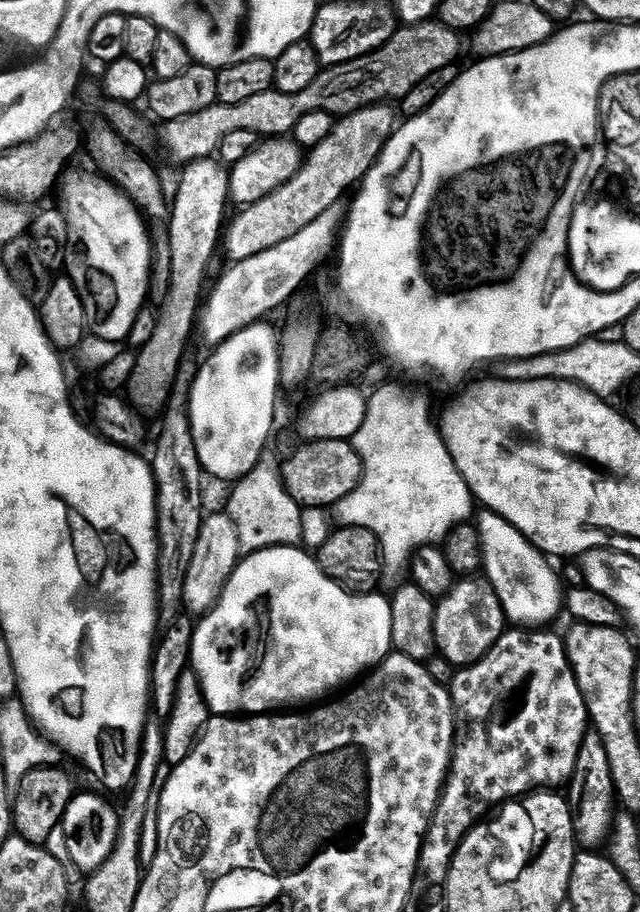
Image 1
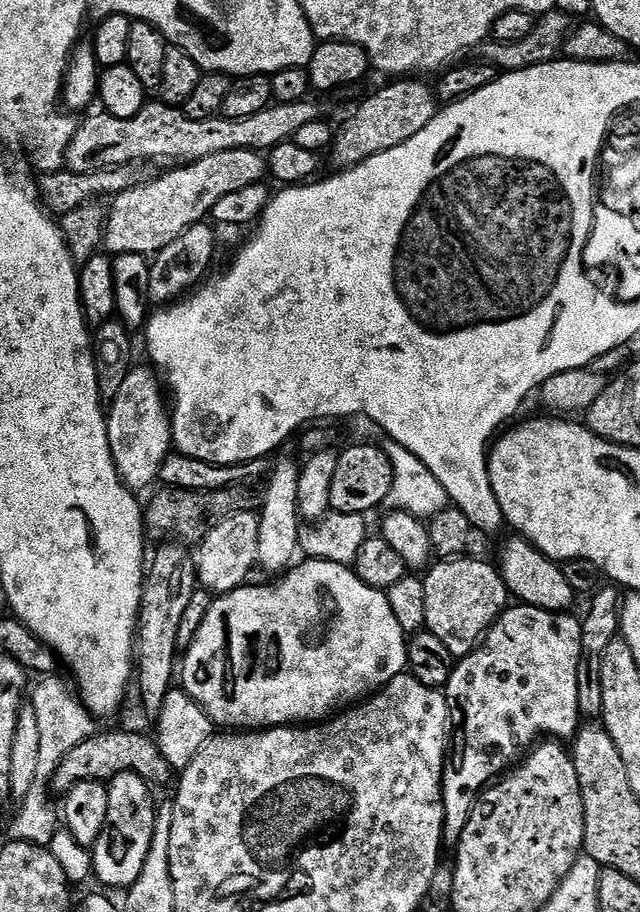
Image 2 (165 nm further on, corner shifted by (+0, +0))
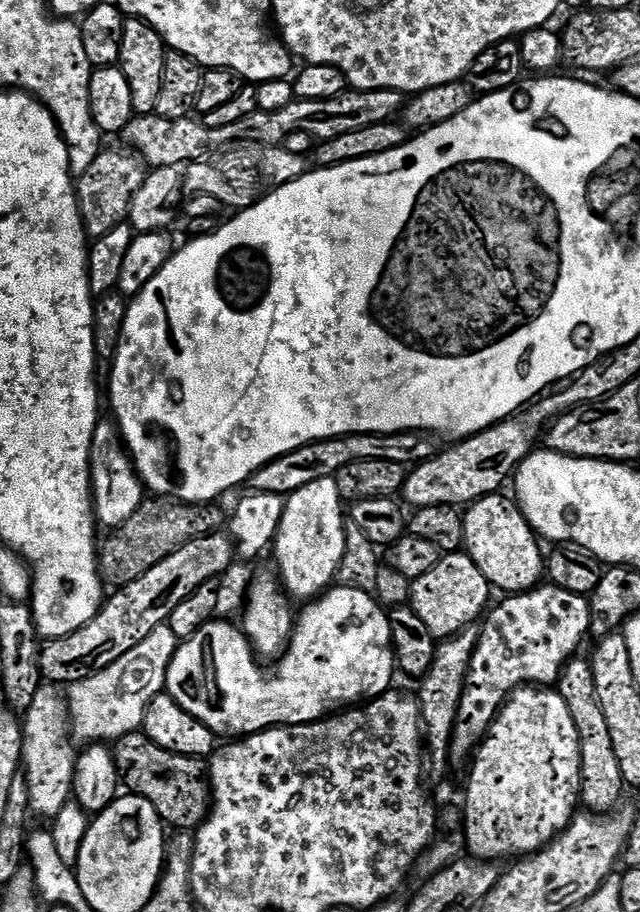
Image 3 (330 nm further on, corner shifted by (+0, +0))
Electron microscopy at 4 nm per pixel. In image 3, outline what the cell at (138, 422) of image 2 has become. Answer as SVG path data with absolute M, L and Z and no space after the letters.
M104 418L99 421L94 430L92 439L92 507L96 513L96 519L108 530L121 528L138 510L138 506L146 499L144 481L128 455L128 450L120 439L120 430L111 419Z

